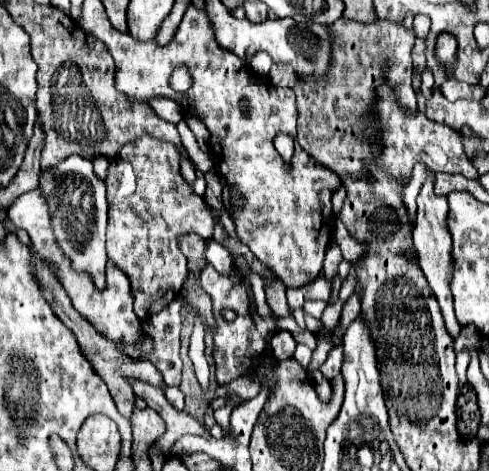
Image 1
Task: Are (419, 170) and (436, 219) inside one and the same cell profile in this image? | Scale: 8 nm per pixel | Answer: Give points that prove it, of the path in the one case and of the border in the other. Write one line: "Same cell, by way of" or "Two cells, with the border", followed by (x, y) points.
Two cells, with the border (412, 232), (416, 227), (418, 194), (422, 190), (424, 180), (426, 180), (426, 170), (429, 169)

